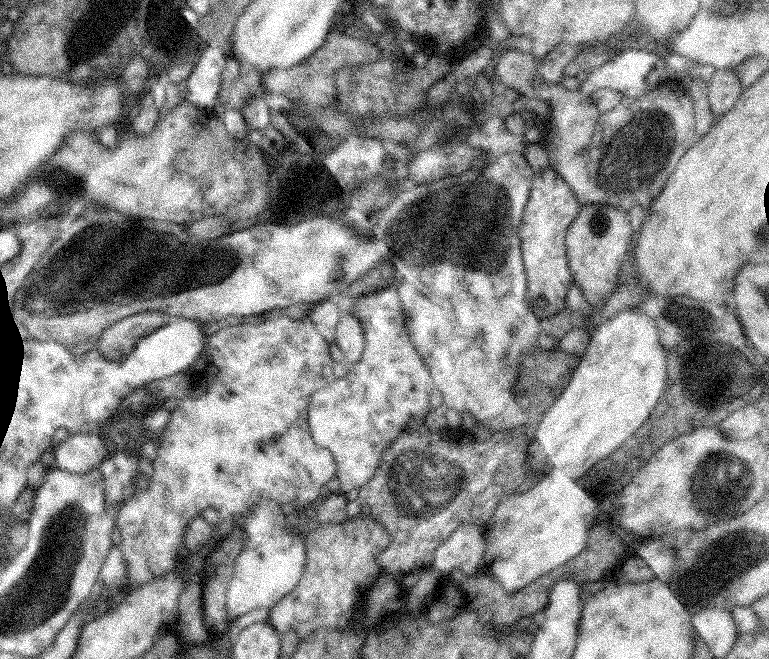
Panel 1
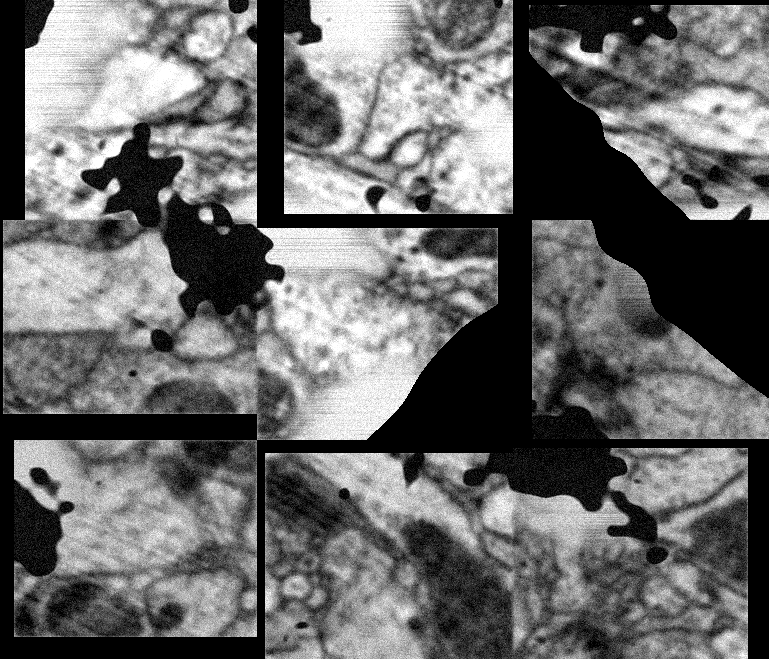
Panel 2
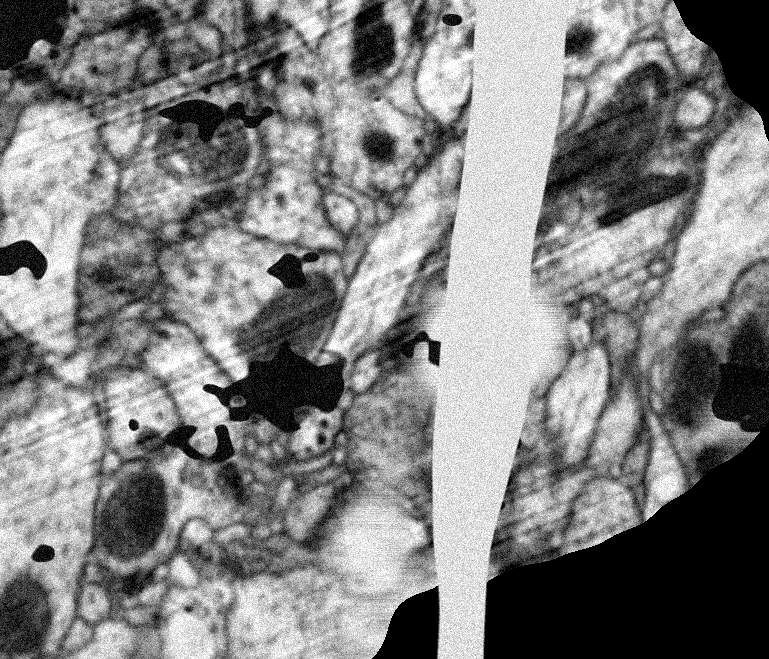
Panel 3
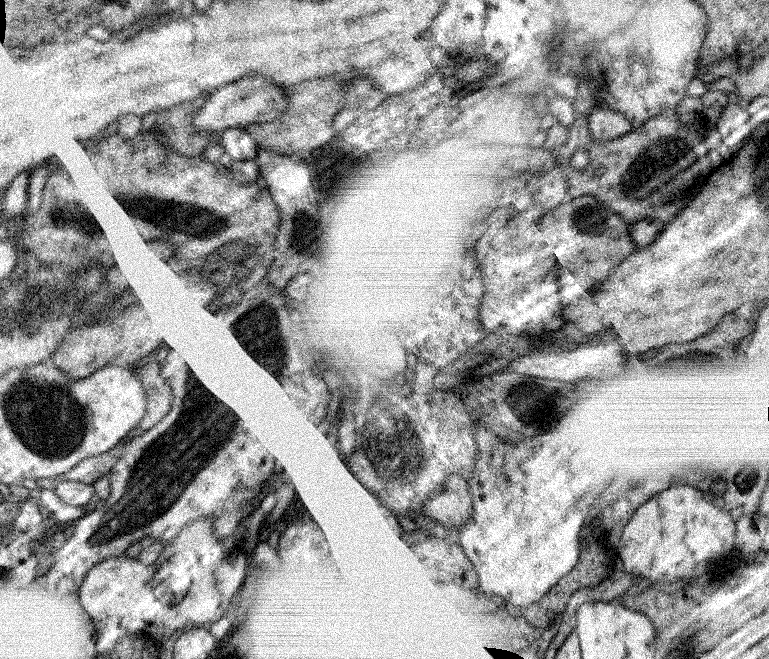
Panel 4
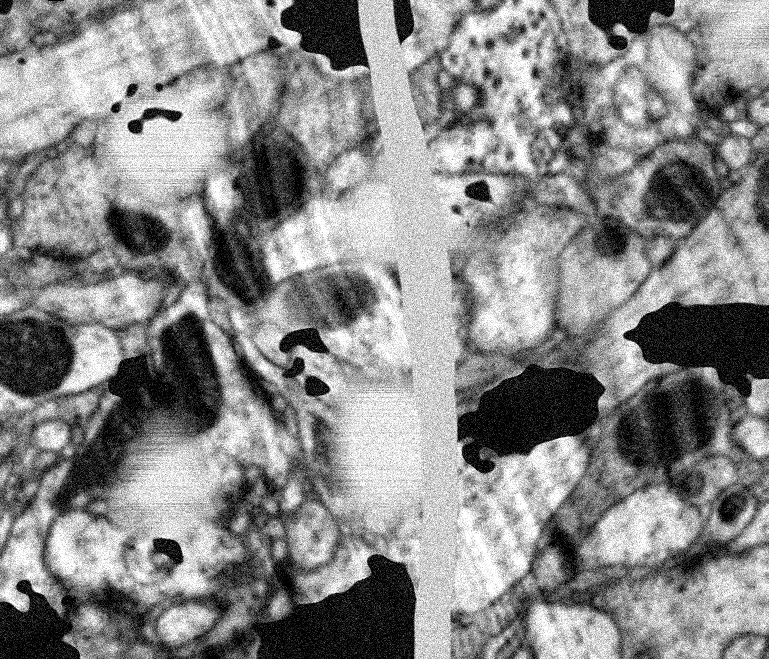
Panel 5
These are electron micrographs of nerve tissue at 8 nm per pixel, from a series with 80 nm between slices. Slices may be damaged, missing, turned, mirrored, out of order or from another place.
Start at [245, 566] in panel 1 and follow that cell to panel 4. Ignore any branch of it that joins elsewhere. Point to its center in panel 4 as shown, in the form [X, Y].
[118, 593]

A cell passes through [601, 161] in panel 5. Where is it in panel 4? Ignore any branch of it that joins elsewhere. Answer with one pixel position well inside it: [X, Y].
[604, 125]

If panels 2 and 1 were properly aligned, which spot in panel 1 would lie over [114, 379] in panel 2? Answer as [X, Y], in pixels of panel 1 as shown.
[495, 466]

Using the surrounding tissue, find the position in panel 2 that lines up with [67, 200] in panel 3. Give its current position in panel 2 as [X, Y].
[120, 313]

